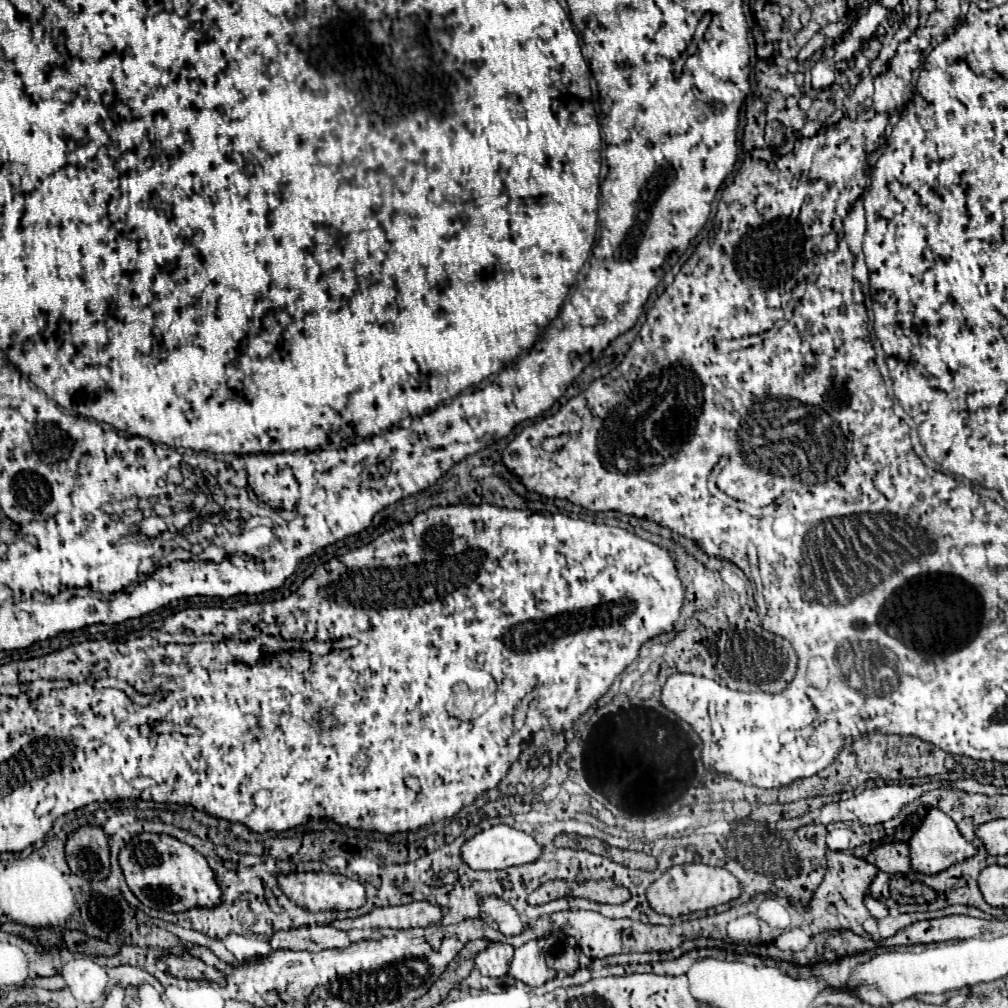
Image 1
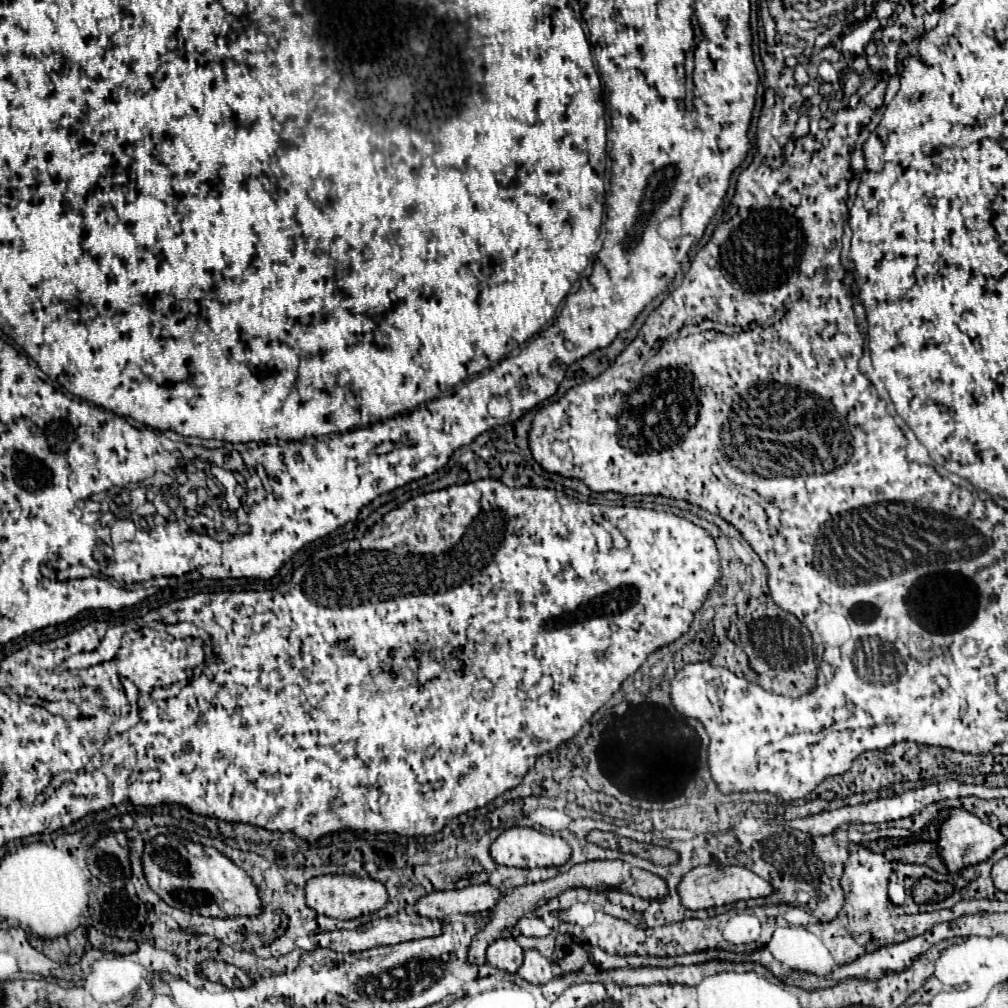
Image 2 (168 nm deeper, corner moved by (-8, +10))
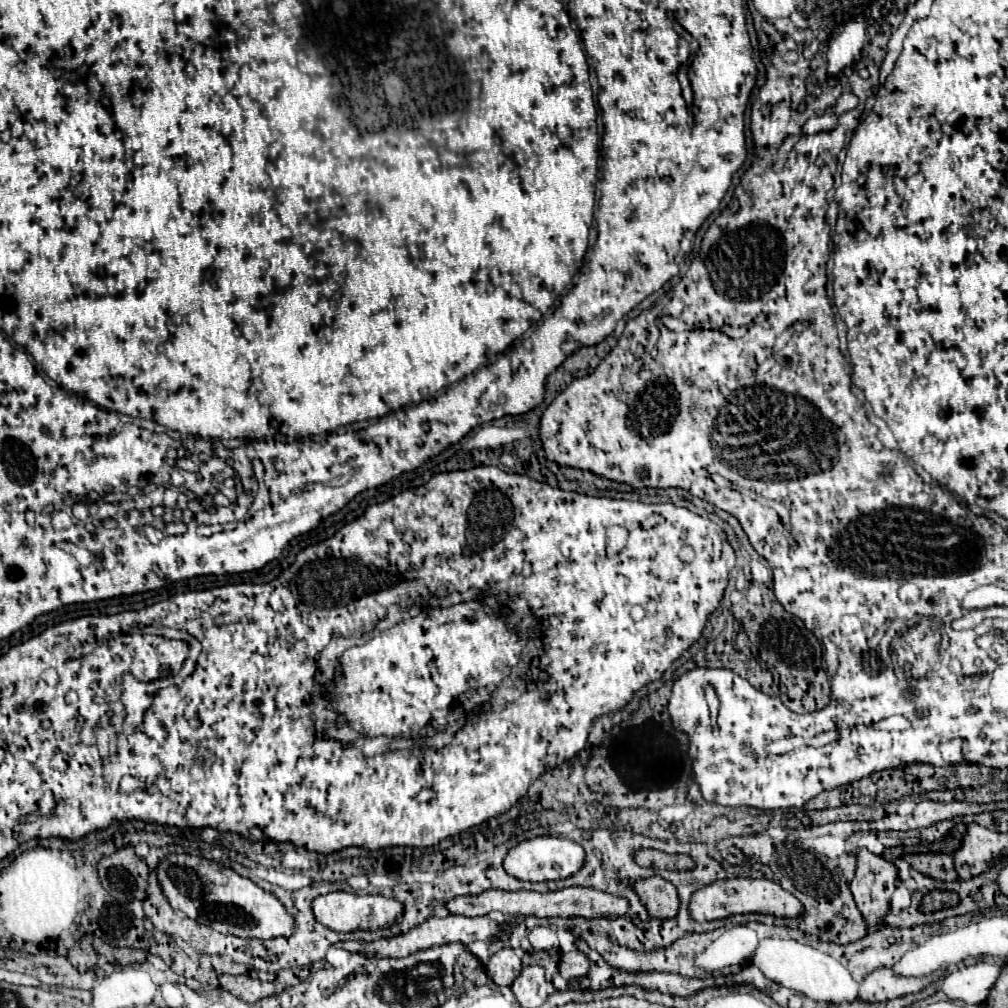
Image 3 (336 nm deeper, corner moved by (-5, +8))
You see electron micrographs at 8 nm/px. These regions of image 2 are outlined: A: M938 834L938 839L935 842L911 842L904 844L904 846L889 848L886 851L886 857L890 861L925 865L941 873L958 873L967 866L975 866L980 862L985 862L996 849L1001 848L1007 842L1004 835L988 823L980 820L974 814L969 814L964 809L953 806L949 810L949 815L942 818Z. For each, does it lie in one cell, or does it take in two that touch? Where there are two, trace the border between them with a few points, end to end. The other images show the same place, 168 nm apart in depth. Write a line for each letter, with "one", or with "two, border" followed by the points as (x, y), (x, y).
A: two, border (935, 842), (937, 854), (948, 871)

